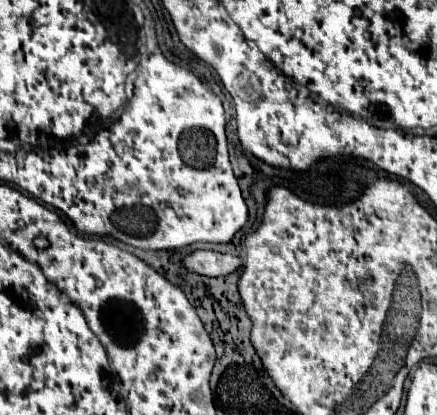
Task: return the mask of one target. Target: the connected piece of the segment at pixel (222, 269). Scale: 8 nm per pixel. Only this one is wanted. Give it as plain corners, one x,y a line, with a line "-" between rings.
193,251
193,253
185,255
185,259
181,263
187,271
197,273
197,275
205,275
205,277
229,275
241,265
239,257
215,253
215,251

